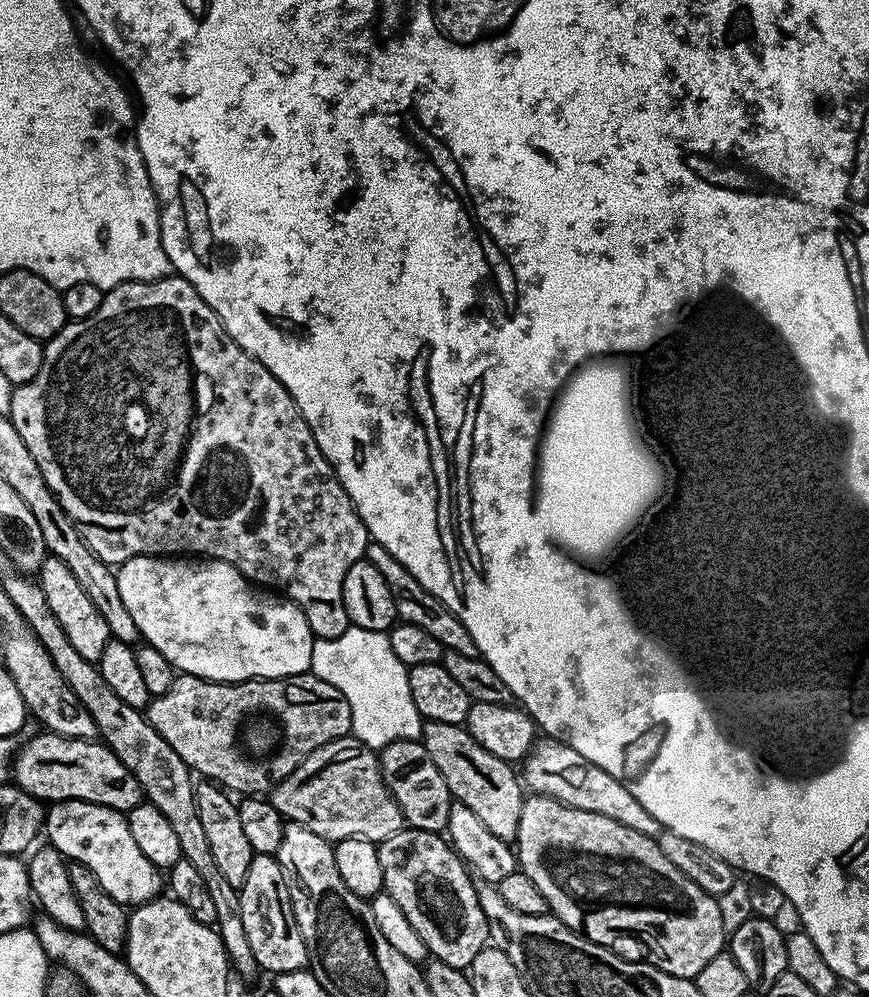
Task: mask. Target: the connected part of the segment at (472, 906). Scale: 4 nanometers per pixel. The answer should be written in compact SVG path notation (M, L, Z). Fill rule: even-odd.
M405 826L398 834L379 841L378 858L382 862L383 891L394 898L394 902L398 902L402 914L406 914L406 922L418 930L418 938L422 938L429 953L455 968L471 969L474 958L478 958L480 951L489 943L488 923L486 914L482 914L473 877L447 839L438 832Z

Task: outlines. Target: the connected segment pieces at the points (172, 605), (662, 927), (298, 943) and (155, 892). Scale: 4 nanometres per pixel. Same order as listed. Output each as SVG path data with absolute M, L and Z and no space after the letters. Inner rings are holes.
M135 556L115 569L118 591L122 594L122 602L126 602L126 610L134 617L141 637L172 663L173 668L190 676L200 676L204 680L218 680L226 684L235 684L237 680L281 680L283 676L303 676L312 667L312 641L314 639L310 626L306 622L306 614L298 605L291 602L280 604L281 597L268 590L257 590L253 581L238 571L232 564L211 558L165 558L163 556Z
M528 794L524 797L522 818L518 818L514 851L519 871L524 872L526 878L530 878L530 882L534 882L534 886L538 886L538 890L542 890L542 898L546 898L549 913L564 923L571 932L579 932L590 942L610 949L619 946L627 959L652 964L655 968L661 968L666 974L677 976L683 980L692 980L698 974L698 970L702 970L702 966L706 966L706 962L710 962L710 958L714 958L714 954L725 951L726 928L724 932L724 912L720 909L721 901L715 896L706 894L694 882L690 882L690 878L686 878L686 874L682 874L682 870L678 870L678 866L674 866L670 862L670 858L666 858L666 854L662 854L659 843L653 837L638 834L638 830L630 830L630 826L622 826L622 822L614 822L614 818L606 818L602 814L594 814L590 810L578 810L574 806L566 806L549 796Z
M253 855L250 870L246 870L246 882L238 890L240 894L240 913L250 950L254 950L257 969L264 968L271 974L299 972L308 968L306 942L298 930L294 910L290 902L290 890L282 874L282 866L275 855Z
M57 800L46 812L46 836L47 832L47 843L57 848L65 860L90 869L102 890L119 904L135 906L161 895L161 869L154 867L150 858L138 850L125 813L81 800Z

